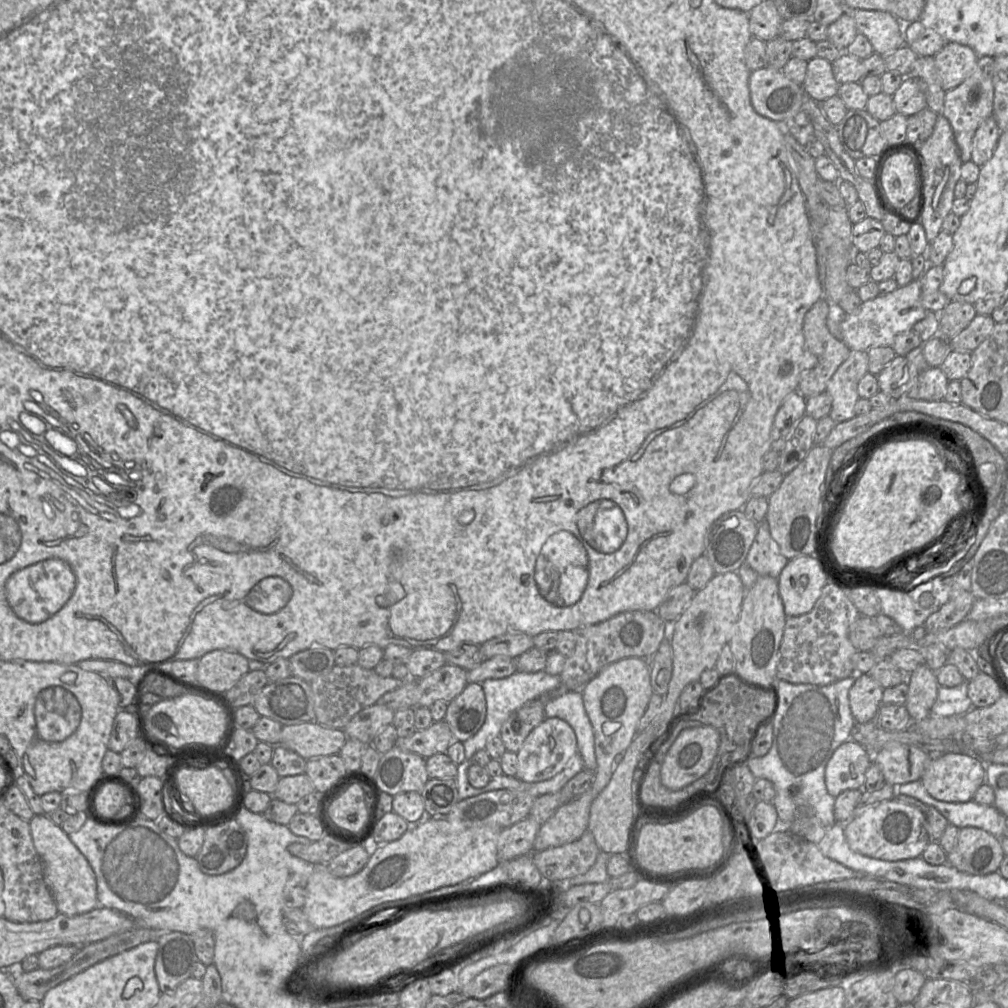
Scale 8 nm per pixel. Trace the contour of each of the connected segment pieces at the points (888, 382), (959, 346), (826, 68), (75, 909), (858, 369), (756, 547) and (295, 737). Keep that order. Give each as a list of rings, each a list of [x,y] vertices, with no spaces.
[[[896,355],[878,374],[879,389],[891,399],[905,395],[918,377],[919,371],[905,356]]]
[[[977,314],[964,330],[949,340],[951,351],[973,352],[989,336],[995,323],[991,315]]]
[[[816,56],[807,62],[803,90],[807,96],[818,103],[838,95],[840,84],[834,77],[832,63]]]
[[[44,813],[34,815],[29,825],[33,844],[42,861],[44,881],[56,902],[59,913],[75,916],[95,909],[98,906],[95,874],[87,859],[71,842],[69,835]]]
[[[850,350],[848,358],[838,367],[826,386],[826,393],[832,399],[829,416],[834,422],[840,423],[856,416],[858,382],[867,372],[867,351]]]
[[[767,521],[758,523],[758,532],[748,551],[745,563],[759,576],[778,578],[788,561],[789,559],[780,552],[778,544],[771,537]]]
[[[316,722],[282,726],[280,745],[296,752],[306,761],[339,755],[347,741],[343,729],[324,727]]]

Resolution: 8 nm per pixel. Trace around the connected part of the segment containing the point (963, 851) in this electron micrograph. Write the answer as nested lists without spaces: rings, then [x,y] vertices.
[[[976,827],[959,830],[953,850],[947,854],[947,863],[961,872],[987,875],[998,871],[1005,857],[1000,839]]]

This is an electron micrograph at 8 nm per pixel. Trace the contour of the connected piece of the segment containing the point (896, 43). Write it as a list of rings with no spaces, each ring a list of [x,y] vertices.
[[[847,6],[845,13],[855,20],[858,32],[869,39],[875,53],[887,55],[905,44],[904,25],[891,13]]]

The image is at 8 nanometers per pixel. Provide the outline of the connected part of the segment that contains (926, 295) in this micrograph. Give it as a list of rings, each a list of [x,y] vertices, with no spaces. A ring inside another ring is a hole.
[[[929,265],[921,277],[921,303],[927,312],[940,313],[951,301],[941,291],[943,265]]]

